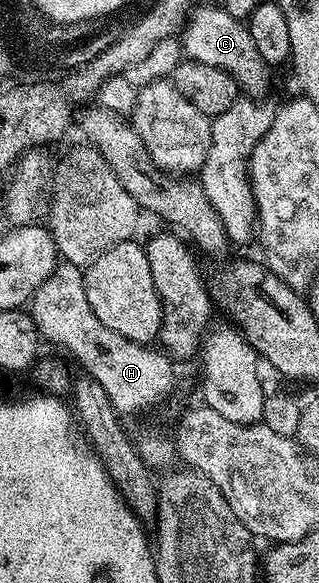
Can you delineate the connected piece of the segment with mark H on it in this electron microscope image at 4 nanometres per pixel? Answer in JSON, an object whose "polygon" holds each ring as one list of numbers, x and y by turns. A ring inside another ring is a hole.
{"polygon":[[58,264,55,272,35,291,31,302,31,316,34,325,37,326,38,334,44,340,46,337,51,344,66,349,85,368,82,370,87,376,95,379,95,383,99,383,99,387,103,387,111,407,117,414,141,413,144,409,153,409,172,391,174,362,156,348,153,350,153,347,149,345,137,345,123,335,103,327,103,323,99,323,99,319,95,319,95,311,91,311,91,303,87,303,85,274,78,266]]}

